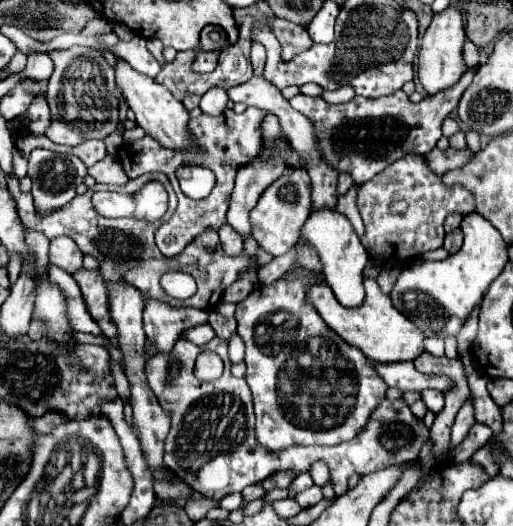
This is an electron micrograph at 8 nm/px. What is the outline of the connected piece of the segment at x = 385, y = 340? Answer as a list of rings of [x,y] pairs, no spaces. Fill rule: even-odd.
[[[364,279],[366,297],[360,307],[342,307],[328,285],[310,285],[306,291],[306,301],[316,307],[318,315],[326,321],[328,327],[334,329],[348,345],[358,347],[368,359],[378,363],[398,363],[412,361],[424,351],[424,331],[414,327],[392,303],[390,297],[384,295],[374,279]]]

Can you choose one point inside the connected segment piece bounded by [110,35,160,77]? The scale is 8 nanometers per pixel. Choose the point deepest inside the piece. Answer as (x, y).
(135, 52)

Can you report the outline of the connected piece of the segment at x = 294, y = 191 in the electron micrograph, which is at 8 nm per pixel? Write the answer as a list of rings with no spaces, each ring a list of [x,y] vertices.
[[[286,169],[286,175],[278,181],[274,181],[258,199],[256,207],[250,211],[250,225],[252,225],[252,235],[258,241],[258,245],[276,255],[284,255],[298,239],[298,231],[308,219],[312,211],[312,185],[310,177],[302,169]]]

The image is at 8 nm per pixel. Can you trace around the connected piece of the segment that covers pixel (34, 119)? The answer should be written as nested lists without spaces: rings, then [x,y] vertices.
[[[38,95],[32,101],[32,107],[22,115],[22,119],[26,121],[26,127],[34,133],[44,133],[44,129],[50,123],[50,109],[44,95]]]

